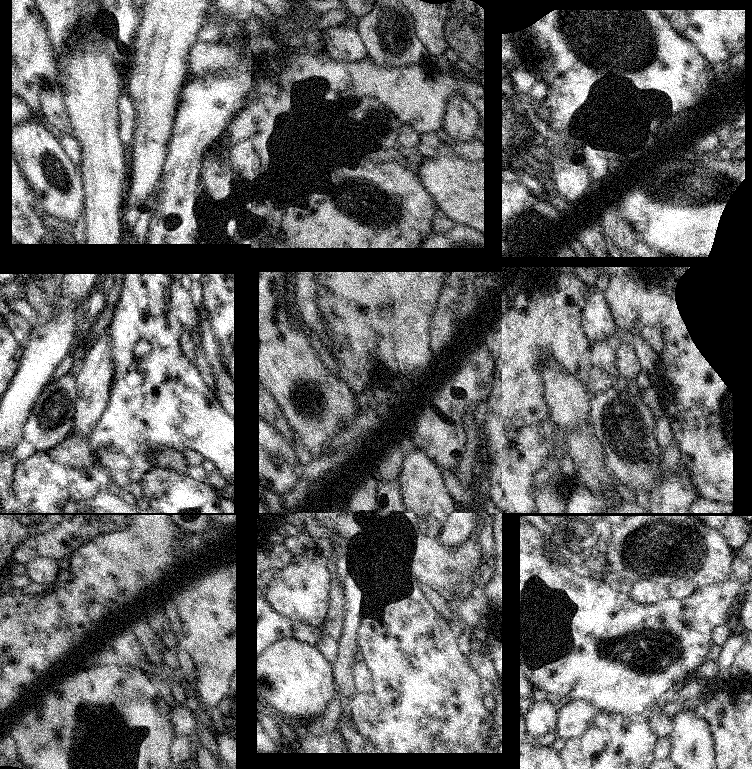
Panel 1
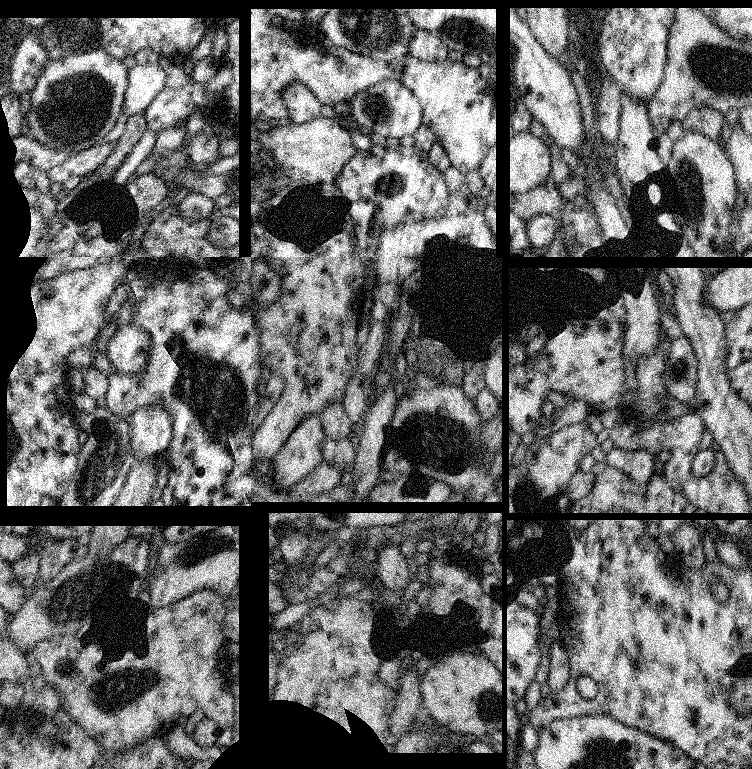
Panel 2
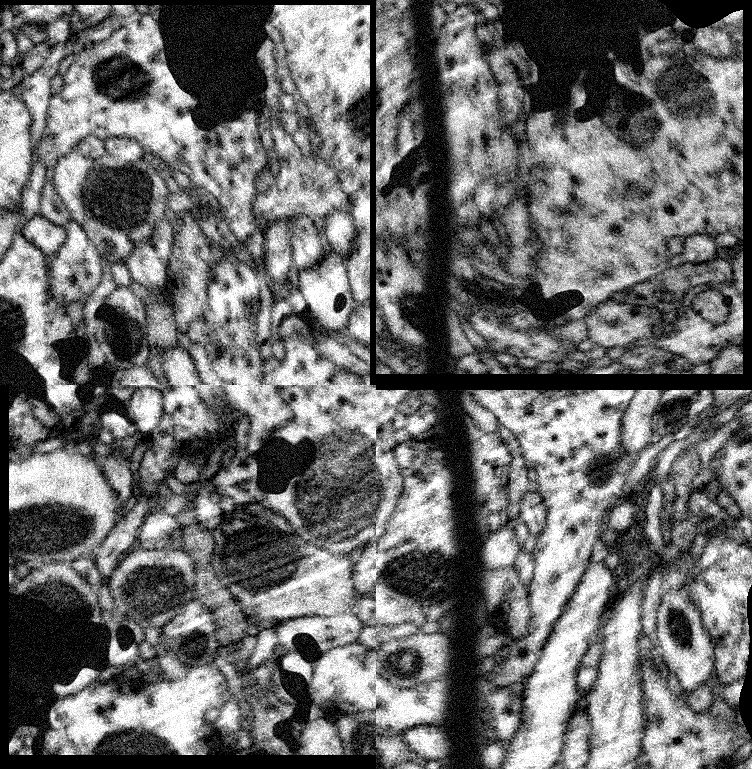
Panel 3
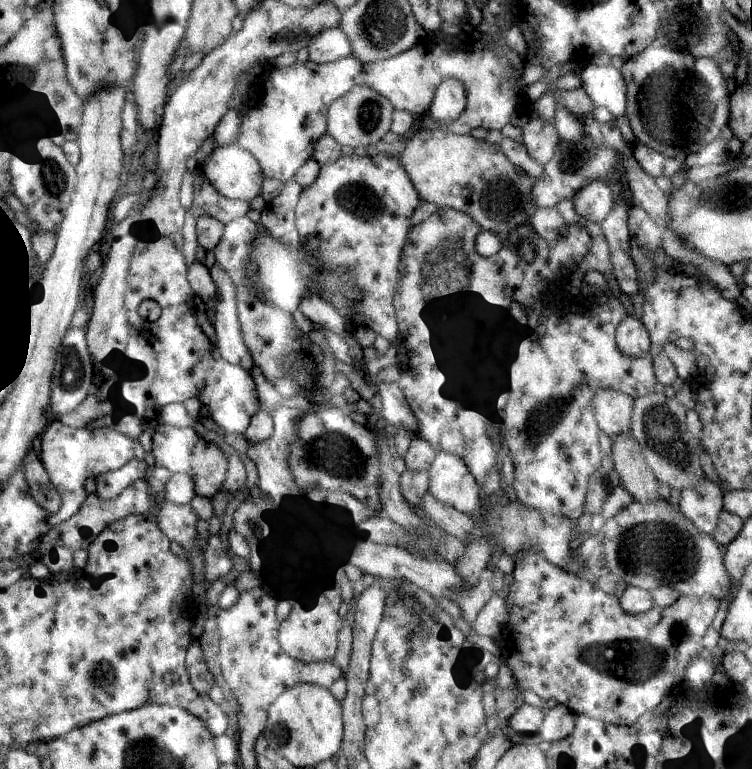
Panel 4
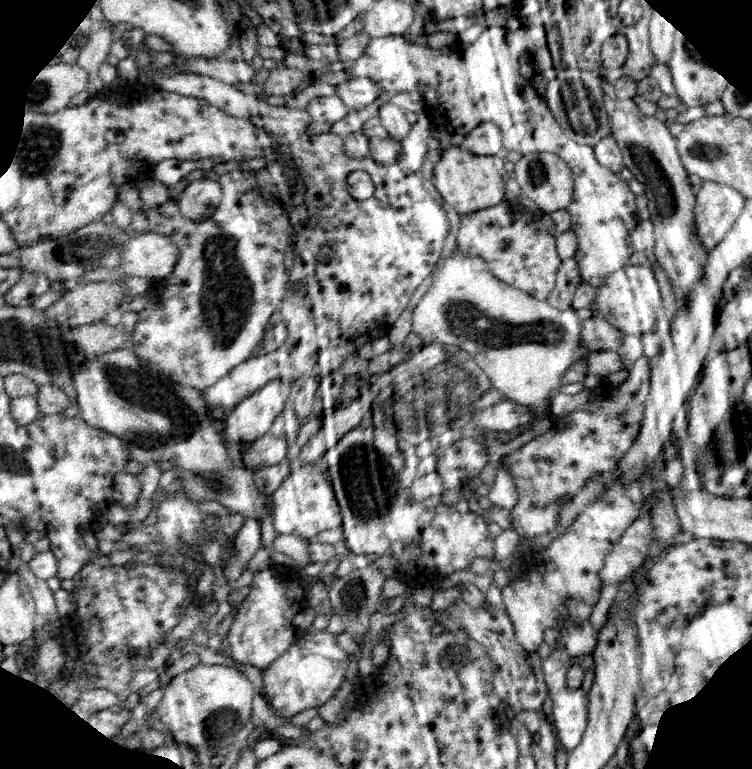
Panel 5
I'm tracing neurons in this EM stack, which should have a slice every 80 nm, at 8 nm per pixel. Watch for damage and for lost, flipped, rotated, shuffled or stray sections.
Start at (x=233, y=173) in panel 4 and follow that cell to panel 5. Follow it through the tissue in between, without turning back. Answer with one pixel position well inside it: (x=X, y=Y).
(x=629, y=300)

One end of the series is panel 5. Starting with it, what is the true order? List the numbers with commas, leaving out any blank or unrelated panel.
5, 2, 4, 1, 3

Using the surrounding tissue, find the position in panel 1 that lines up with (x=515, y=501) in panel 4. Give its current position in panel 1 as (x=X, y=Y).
(x=491, y=509)

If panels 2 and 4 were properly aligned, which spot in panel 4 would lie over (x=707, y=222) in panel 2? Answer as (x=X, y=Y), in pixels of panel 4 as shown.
(x=41, y=206)

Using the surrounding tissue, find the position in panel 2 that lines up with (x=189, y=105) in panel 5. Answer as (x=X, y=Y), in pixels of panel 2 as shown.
(x=49, y=285)

